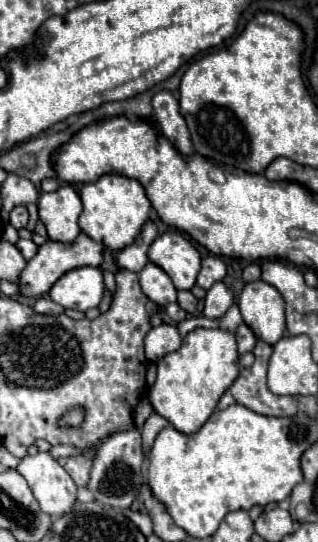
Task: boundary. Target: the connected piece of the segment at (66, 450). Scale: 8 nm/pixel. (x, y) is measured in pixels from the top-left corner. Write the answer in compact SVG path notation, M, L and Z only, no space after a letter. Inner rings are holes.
M56 445L52 447L50 454L57 459L63 456L80 456L82 455L82 451L79 448L69 445Z

